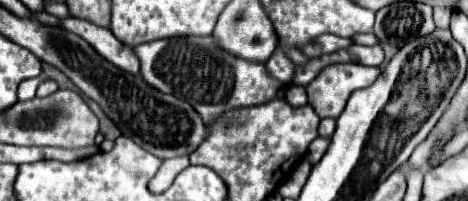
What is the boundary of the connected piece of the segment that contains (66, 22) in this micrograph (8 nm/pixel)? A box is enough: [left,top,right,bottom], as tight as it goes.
[59,16,139,74]

